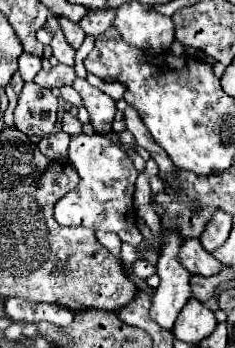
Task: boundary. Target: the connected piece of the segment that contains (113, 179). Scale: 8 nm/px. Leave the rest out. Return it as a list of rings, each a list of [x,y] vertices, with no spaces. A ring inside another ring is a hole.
[[[129,130],[119,132],[117,140],[121,144],[111,142],[111,138],[103,134],[87,136],[81,132],[71,136],[69,160],[79,172],[79,184],[55,204],[55,220],[61,226],[87,226],[93,230],[113,232],[121,242],[129,242],[137,248],[143,240],[141,232],[137,230],[137,214],[133,208],[133,190],[139,172],[129,158],[129,152],[135,152],[137,144]]]

